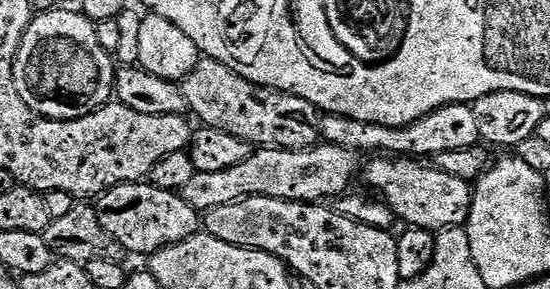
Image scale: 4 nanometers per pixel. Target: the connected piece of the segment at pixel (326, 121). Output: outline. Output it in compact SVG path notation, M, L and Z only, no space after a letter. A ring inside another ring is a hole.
M446 105L428 116L422 117L416 123L402 129L388 128L385 125L365 125L350 117L326 114L318 120L320 138L326 143L341 146L358 153L375 151L379 148L391 151L393 155L412 155L415 157L436 156L439 153L449 153L452 150L467 150L480 144L478 123L470 106Z

